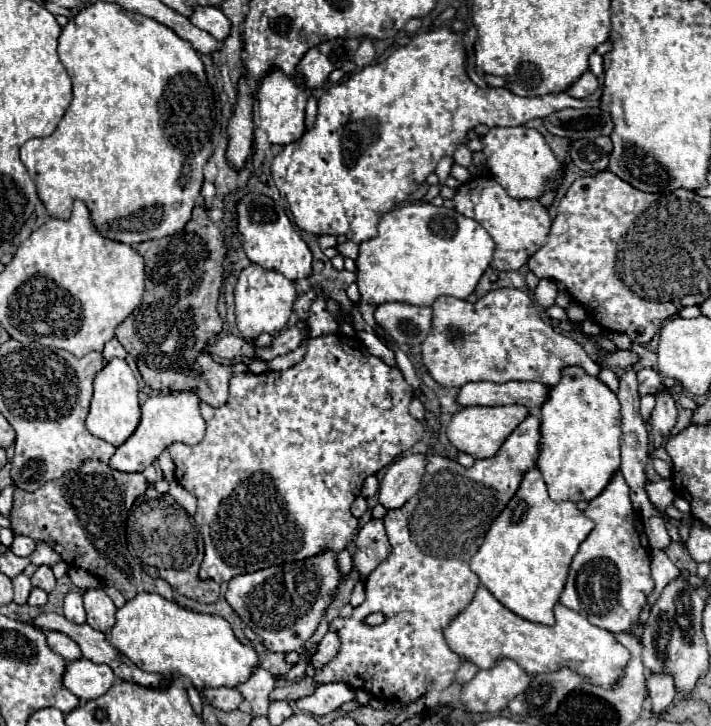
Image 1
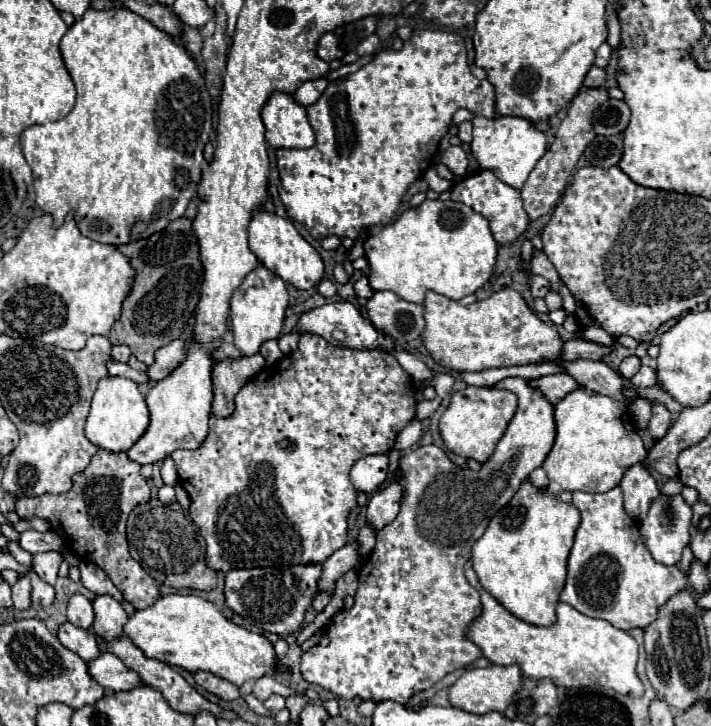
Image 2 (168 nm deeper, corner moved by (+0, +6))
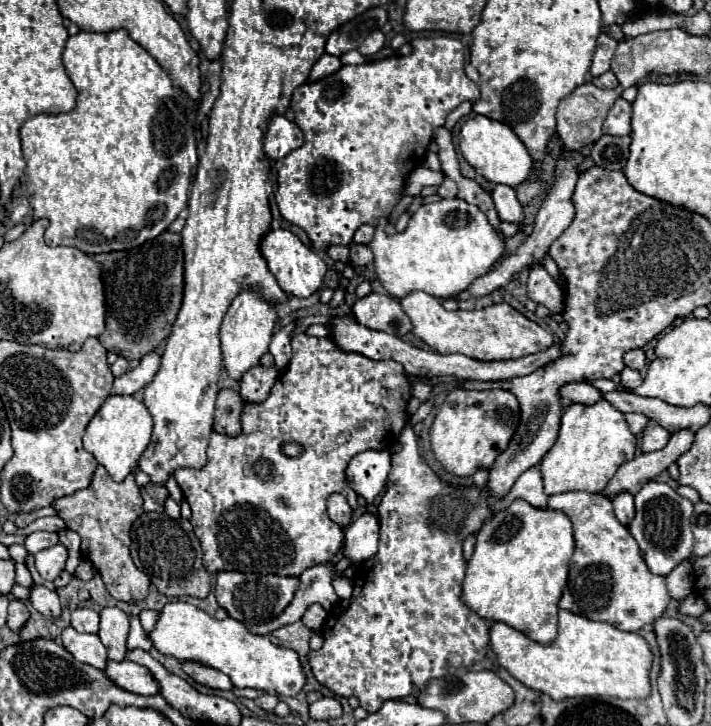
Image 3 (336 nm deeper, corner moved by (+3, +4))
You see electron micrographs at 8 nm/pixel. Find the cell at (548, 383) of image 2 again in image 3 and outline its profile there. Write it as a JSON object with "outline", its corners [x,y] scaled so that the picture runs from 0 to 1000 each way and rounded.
{"outline":[[[802,526],[802,529],[790,532],[790,537],[788,537],[788,551],[790,551],[793,562],[799,562],[807,554],[835,556],[844,548],[847,548],[847,540],[833,534],[827,526]]]}

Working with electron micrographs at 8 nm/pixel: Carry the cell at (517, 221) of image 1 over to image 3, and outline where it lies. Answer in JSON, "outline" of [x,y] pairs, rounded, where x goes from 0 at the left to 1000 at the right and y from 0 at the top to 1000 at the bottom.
{"outline":[[[698,253],[695,262],[689,262],[689,270],[698,281],[698,289],[700,289],[700,298],[706,306],[734,306],[737,303],[737,292],[734,292],[731,278],[726,275],[723,259]]]}

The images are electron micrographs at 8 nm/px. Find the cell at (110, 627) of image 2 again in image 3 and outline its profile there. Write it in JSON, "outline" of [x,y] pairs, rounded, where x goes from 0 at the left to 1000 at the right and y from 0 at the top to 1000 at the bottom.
{"outline":[[[149,835],[141,843],[141,871],[143,887],[152,895],[155,909],[172,909],[177,901],[177,876],[180,876],[180,846],[163,835]]]}

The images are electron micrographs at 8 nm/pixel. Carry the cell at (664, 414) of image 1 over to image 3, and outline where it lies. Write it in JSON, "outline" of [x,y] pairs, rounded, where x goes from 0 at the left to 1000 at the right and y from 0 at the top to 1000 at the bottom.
{"outline":[[[911,579],[909,592],[903,595],[903,623],[920,623],[937,614],[942,606],[942,595],[920,579]]]}

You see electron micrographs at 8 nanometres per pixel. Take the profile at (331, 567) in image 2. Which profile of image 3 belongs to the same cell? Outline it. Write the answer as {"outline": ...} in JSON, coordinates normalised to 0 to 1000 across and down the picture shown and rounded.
{"outline":[[[461,774],[428,785],[422,791],[422,810],[416,813],[411,832],[391,851],[385,851],[383,857],[368,860],[363,865],[354,865],[354,871],[374,876],[377,871],[383,871],[394,862],[411,860],[428,848],[428,843],[436,832],[450,832],[456,840],[464,840],[475,829],[475,821],[467,810],[467,799],[470,799],[470,780]]]}

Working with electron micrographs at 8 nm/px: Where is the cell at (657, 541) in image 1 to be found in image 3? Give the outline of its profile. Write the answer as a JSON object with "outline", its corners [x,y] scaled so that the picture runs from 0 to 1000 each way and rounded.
{"outline":[[[909,664],[903,675],[895,680],[895,711],[883,722],[886,736],[900,752],[900,760],[920,791],[937,793],[948,780],[959,771],[973,766],[973,730],[970,730],[970,711],[973,711],[973,691],[951,680],[934,664]]]}

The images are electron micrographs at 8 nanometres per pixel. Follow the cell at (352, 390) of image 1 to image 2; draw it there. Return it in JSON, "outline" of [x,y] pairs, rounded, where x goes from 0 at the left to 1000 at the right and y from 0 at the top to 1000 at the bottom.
{"outline":[[[429,457],[421,466],[421,477],[415,485],[392,496],[390,501],[376,507],[373,529],[353,523],[347,532],[336,537],[331,545],[331,567],[322,576],[294,576],[294,601],[288,612],[277,620],[249,620],[241,625],[255,669],[263,675],[269,686],[269,716],[277,722],[283,738],[291,747],[291,777],[300,785],[328,785],[328,782],[370,782],[370,780],[418,780],[418,777],[454,777],[471,758],[488,749],[488,711],[502,697],[502,675],[491,661],[494,642],[516,625],[547,623],[553,620],[558,598],[584,576],[584,540],[581,523],[575,515],[561,504],[553,488],[547,485],[513,485],[513,482],[494,482],[494,479],[468,479],[457,466]]]}

